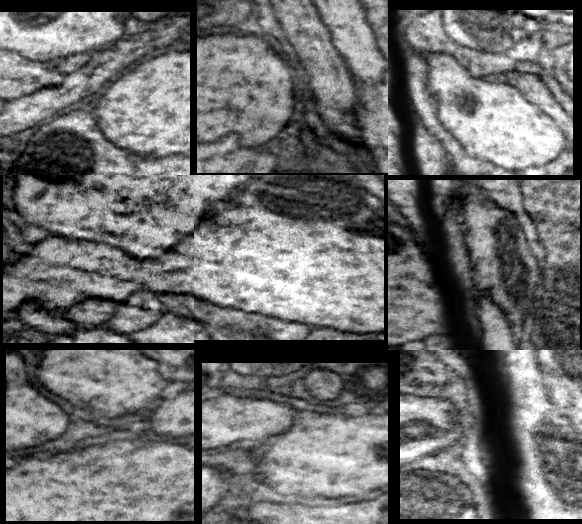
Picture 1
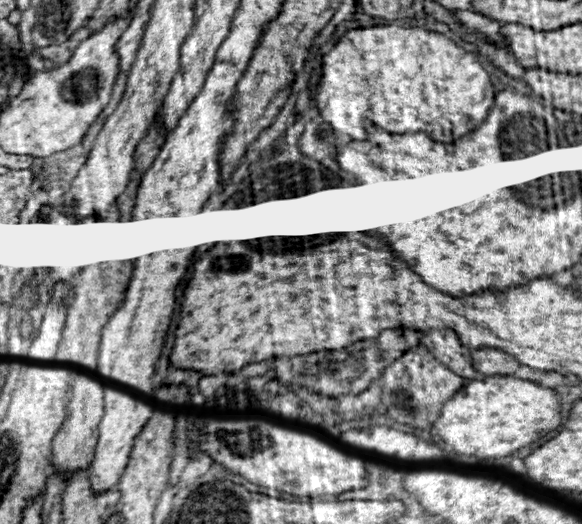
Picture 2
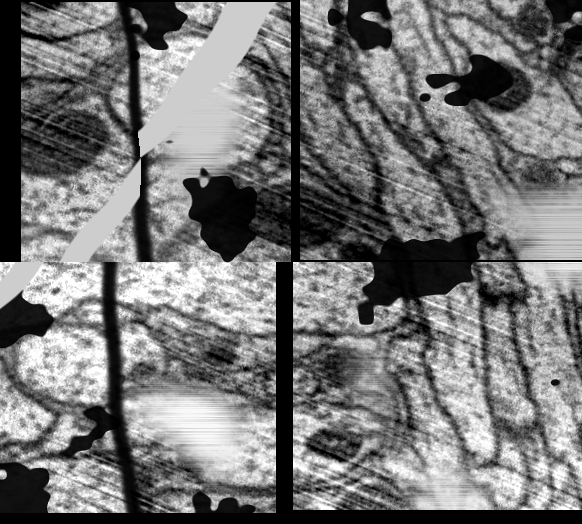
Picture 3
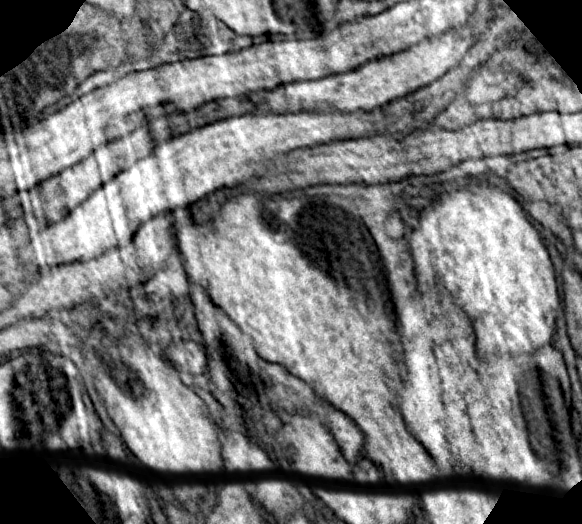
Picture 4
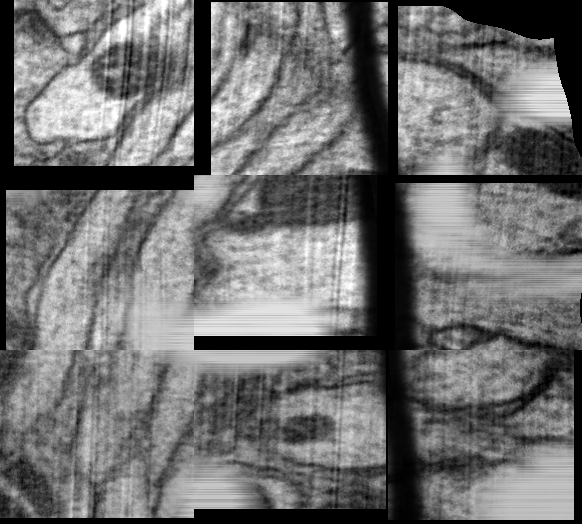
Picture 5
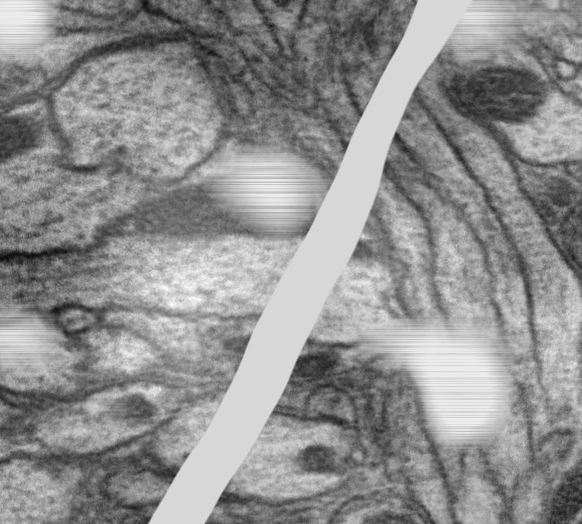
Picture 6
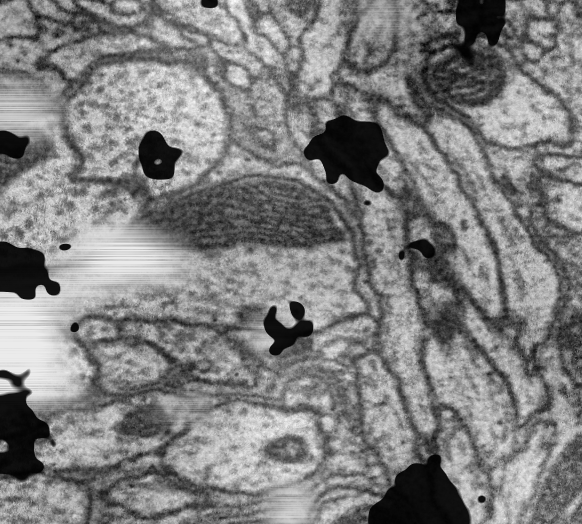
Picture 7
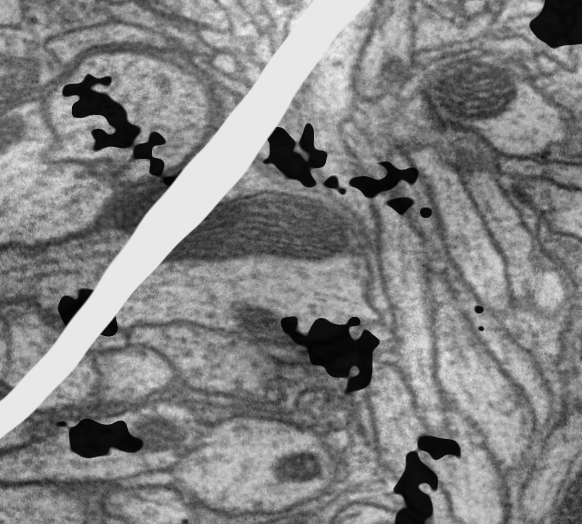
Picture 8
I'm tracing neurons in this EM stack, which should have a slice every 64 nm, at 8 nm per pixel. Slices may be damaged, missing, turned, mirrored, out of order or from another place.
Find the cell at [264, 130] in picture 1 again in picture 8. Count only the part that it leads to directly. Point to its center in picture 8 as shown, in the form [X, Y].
[134, 117]

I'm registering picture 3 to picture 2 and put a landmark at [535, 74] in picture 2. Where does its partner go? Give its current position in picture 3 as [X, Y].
[69, 80]

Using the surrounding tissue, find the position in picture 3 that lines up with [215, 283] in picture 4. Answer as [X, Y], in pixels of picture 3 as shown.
[338, 318]

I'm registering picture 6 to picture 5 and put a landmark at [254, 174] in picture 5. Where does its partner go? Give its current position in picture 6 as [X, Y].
[385, 186]

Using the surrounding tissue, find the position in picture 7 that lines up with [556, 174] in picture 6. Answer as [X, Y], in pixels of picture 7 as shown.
[528, 159]

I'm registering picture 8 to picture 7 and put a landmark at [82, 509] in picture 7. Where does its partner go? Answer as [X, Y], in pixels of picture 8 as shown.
[94, 520]

